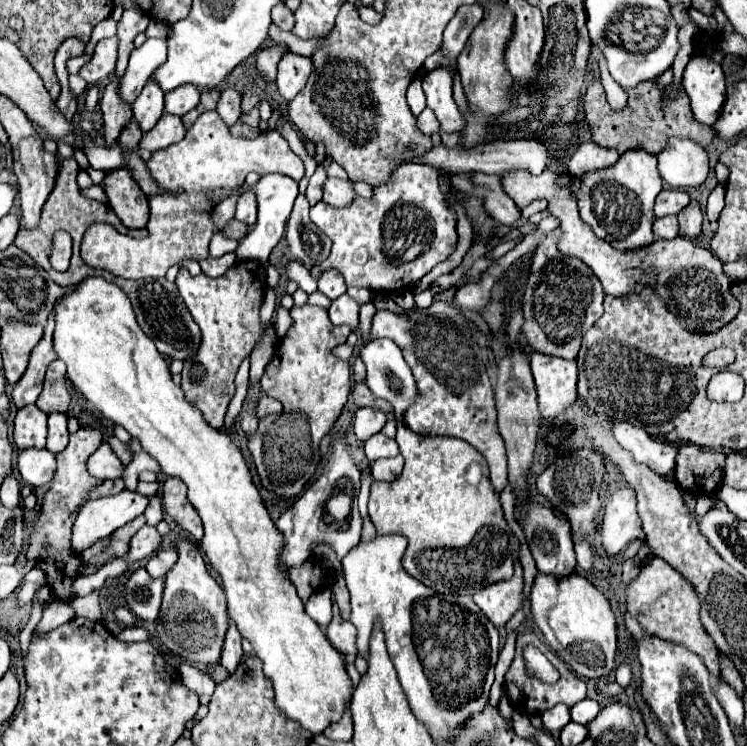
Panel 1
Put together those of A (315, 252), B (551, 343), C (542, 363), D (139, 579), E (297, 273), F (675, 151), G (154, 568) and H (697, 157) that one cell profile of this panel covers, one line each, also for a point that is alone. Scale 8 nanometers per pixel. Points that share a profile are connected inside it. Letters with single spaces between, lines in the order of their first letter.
A
B
C
D
E
F H
G

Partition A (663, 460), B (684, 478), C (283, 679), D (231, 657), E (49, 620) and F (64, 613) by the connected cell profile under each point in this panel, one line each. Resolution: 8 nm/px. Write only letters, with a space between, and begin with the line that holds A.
A
B
C
D
E F

